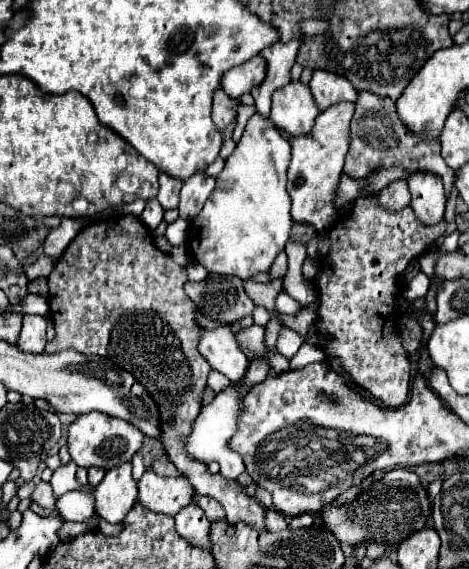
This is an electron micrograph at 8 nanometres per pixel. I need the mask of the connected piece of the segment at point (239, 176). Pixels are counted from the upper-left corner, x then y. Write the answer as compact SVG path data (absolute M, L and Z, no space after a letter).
M252 115L242 139L238 141L232 155L226 159L224 169L216 175L214 193L208 197L202 213L190 223L188 245L198 263L218 275L236 275L250 279L256 273L266 273L272 261L290 237L290 197L286 193L286 169L290 163L290 143L272 121L264 121L260 115Z

